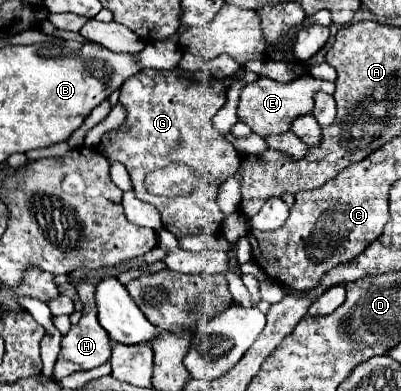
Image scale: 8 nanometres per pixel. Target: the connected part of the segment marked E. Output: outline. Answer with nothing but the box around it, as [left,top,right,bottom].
[238,75,334,137]

